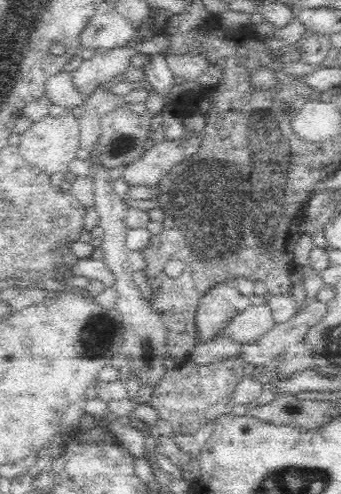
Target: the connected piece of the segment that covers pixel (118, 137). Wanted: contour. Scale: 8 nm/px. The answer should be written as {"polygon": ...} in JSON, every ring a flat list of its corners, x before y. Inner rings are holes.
{"polygon":[[113,109,100,119,100,134,92,145,92,155,107,171,131,164,143,157,148,134,135,113]]}

